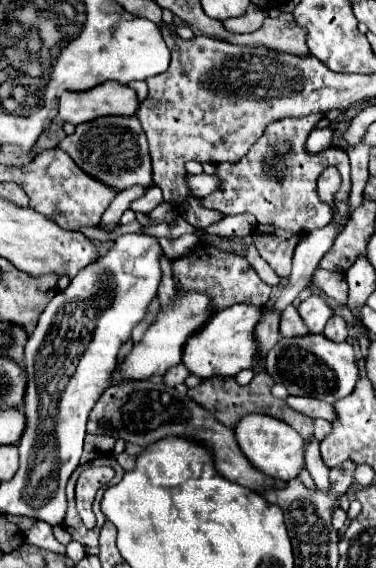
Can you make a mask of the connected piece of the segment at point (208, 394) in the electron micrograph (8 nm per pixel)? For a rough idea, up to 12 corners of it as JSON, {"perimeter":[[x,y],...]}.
{"perimeter":[[265,370],[247,386],[213,376],[189,398],[233,428],[245,412],[287,422],[303,438],[313,420],[273,398]]}

